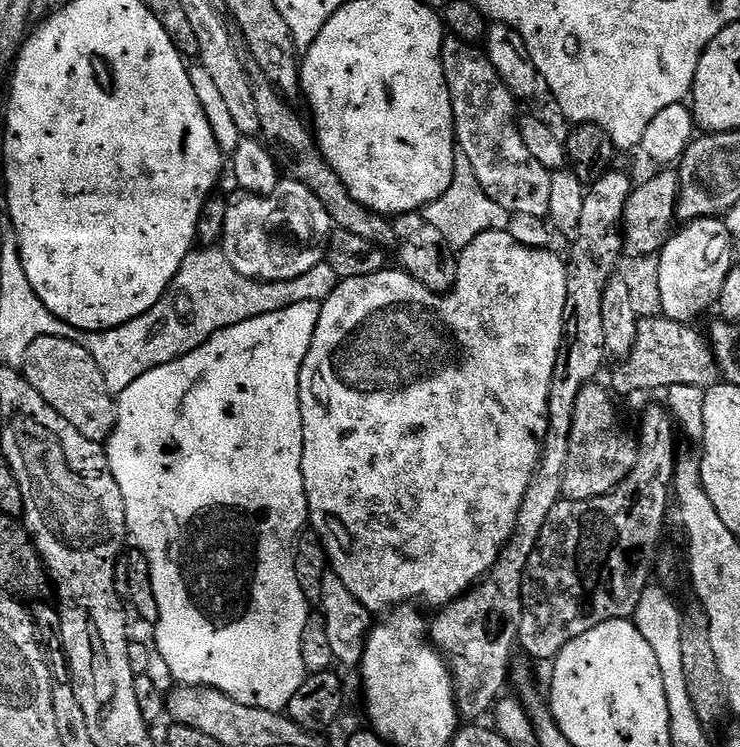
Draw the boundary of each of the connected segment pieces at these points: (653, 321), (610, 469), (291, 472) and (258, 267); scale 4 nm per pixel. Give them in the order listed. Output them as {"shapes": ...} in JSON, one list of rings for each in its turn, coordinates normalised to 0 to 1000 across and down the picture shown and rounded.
{"shapes":[[[[892,420],[885,422],[877,428],[864,430],[857,463],[834,486],[838,489],[827,503],[826,518],[834,526],[876,525],[880,519],[901,522],[911,517],[938,517],[955,522],[969,513],[973,491],[968,489],[961,459],[953,451],[950,455],[939,444],[939,438],[900,428]]],[[[801,511],[789,518],[786,527],[781,527],[781,538],[776,544],[776,570],[770,581],[768,628],[759,645],[761,668],[796,669],[799,664],[819,664],[842,648],[859,622],[861,585],[843,574],[832,553],[832,541],[827,537],[828,526],[818,519],[811,511]]],[[[403,404],[403,410],[386,410],[386,415],[322,431],[299,444],[291,444],[278,459],[257,474],[192,501],[186,511],[176,511],[176,517],[170,517],[170,522],[161,526],[157,535],[157,569],[143,590],[149,629],[170,672],[173,718],[184,722],[180,723],[182,732],[195,738],[203,752],[208,801],[214,801],[208,873],[215,888],[218,884],[227,893],[227,900],[238,909],[239,917],[288,921],[316,934],[316,940],[366,953],[384,953],[388,949],[392,934],[397,934],[397,924],[408,918],[414,904],[408,881],[408,851],[419,823],[419,810],[399,771],[396,732],[401,718],[418,700],[416,668],[408,640],[411,582],[405,548],[405,497],[408,485],[414,485],[419,458],[424,458],[432,408],[434,404]]],[[[380,240],[364,262],[326,256],[307,269],[300,336],[311,356],[335,375],[386,378],[439,352],[443,319],[451,309],[446,286],[412,246],[388,240]]]]}

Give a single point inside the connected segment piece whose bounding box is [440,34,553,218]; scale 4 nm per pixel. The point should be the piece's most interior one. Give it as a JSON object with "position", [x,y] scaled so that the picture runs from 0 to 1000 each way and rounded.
{"position":[658,174]}

